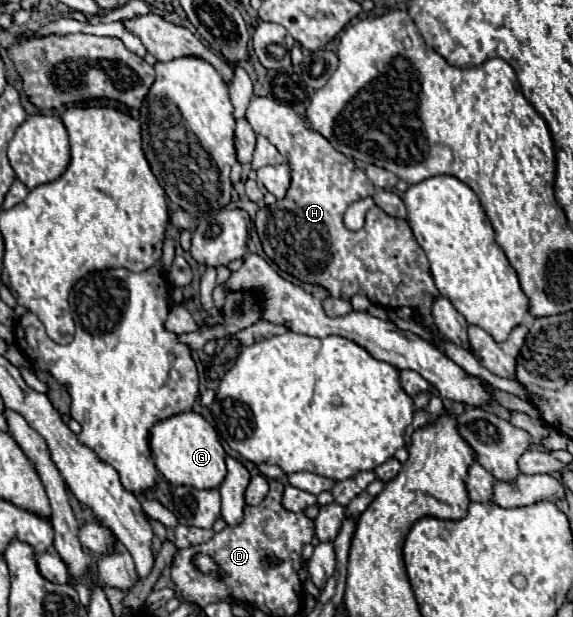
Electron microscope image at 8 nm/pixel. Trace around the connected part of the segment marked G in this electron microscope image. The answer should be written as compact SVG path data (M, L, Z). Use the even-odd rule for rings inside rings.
M195 411L173 415L151 429L151 453L159 473L171 485L187 485L195 489L215 489L227 475L225 449L215 429Z

